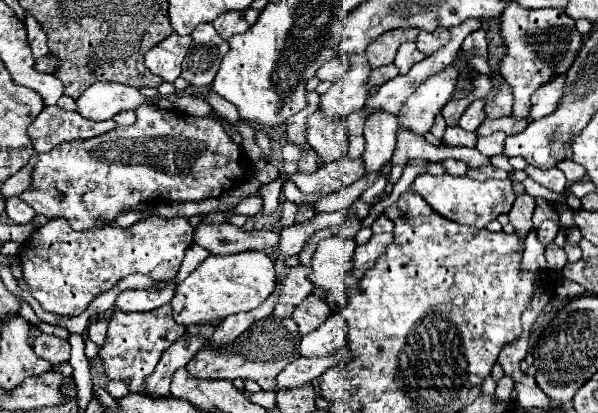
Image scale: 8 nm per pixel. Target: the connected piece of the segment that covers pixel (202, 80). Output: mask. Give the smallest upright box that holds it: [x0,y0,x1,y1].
[181,24,229,88]

